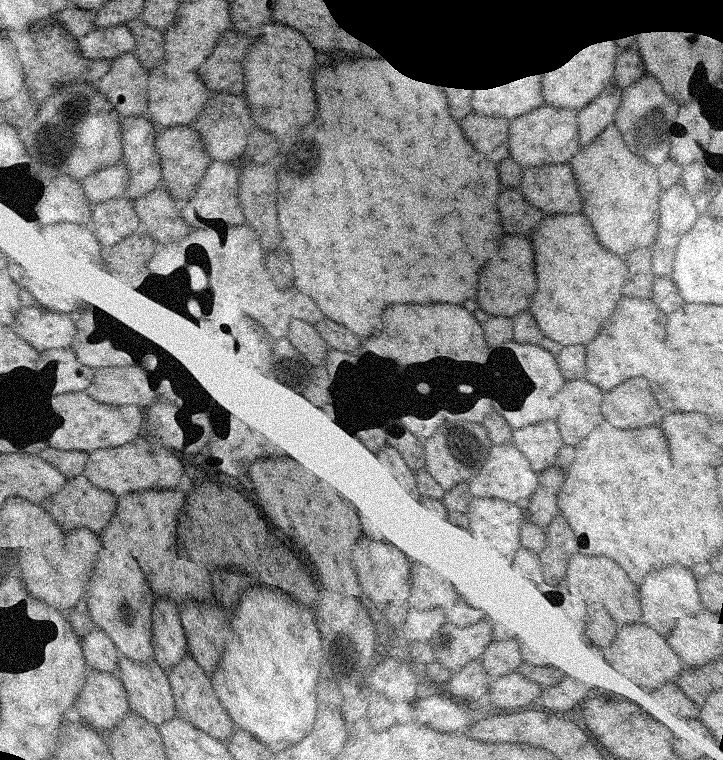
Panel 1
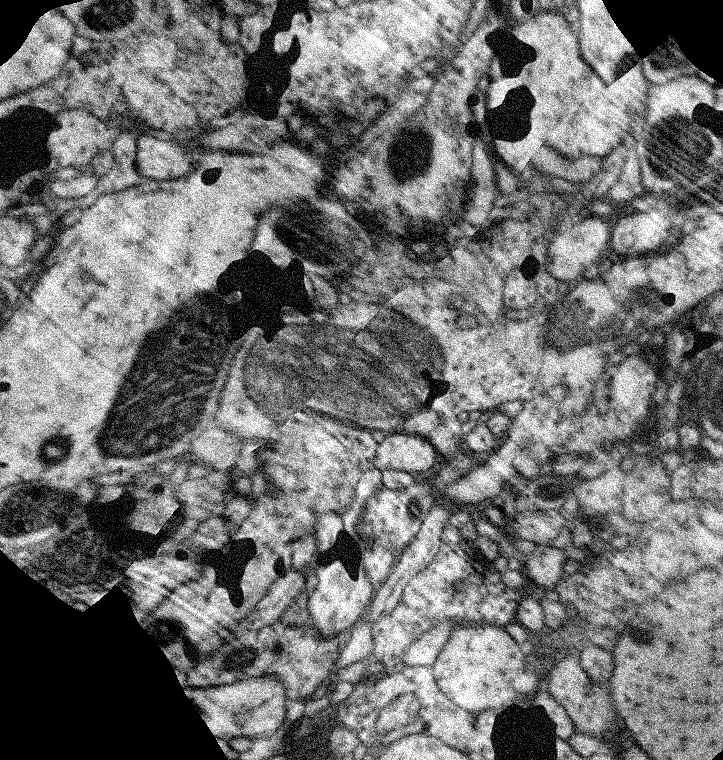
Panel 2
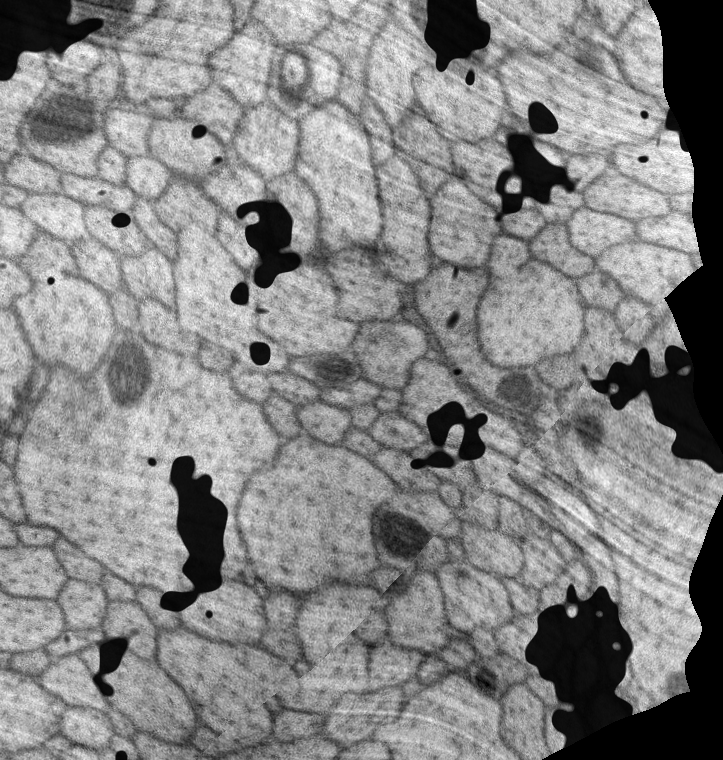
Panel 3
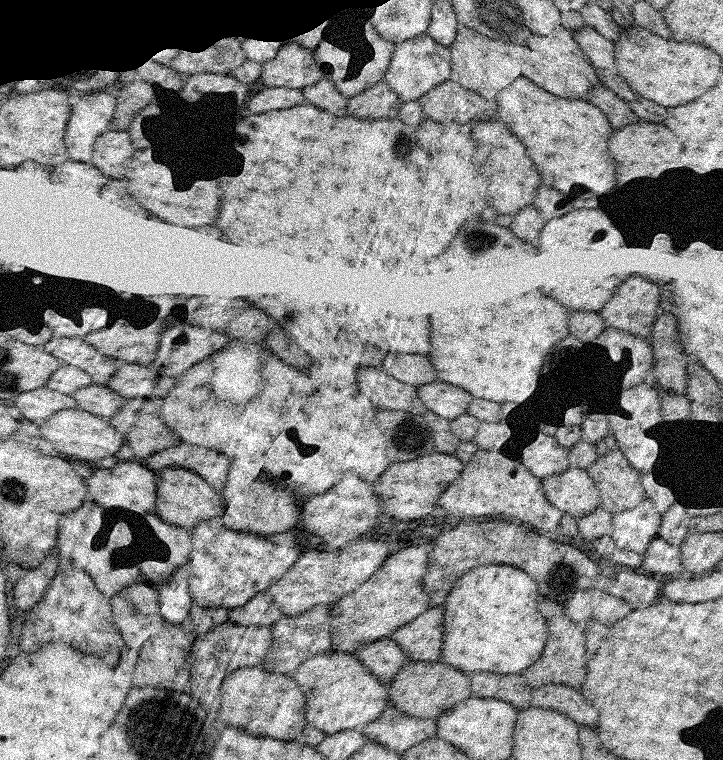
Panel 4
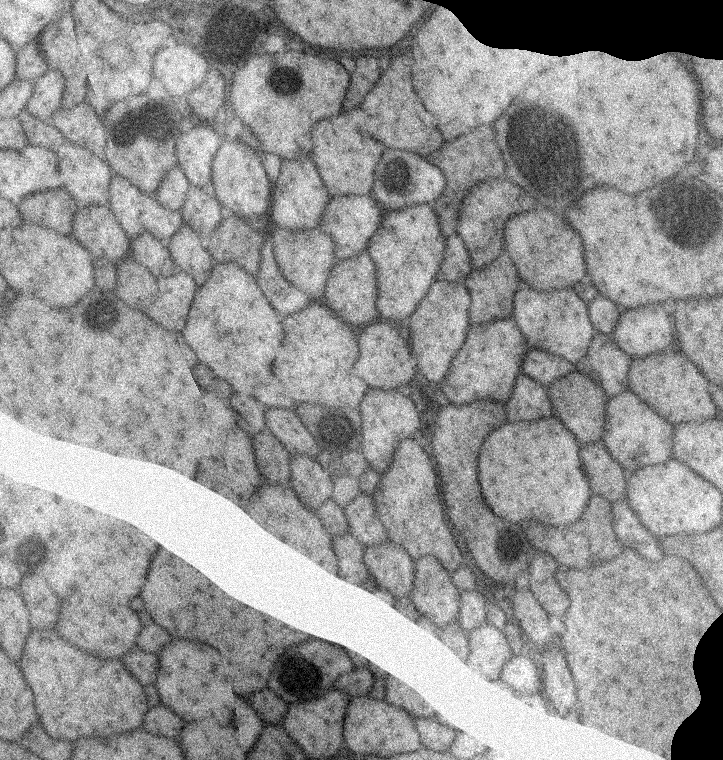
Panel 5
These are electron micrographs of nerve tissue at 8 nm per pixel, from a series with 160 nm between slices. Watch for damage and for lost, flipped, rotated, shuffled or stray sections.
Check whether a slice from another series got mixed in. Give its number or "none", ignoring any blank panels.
2

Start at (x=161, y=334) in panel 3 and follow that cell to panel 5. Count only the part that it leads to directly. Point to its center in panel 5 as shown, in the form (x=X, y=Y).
(x=136, y=286)

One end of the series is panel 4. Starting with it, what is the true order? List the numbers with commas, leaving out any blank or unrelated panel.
4, 5, 1, 3

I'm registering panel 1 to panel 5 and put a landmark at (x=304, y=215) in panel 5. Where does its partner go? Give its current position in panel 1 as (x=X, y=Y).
(x=60, y=339)

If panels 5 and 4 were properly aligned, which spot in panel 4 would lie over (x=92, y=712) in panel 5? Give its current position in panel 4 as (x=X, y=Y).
(x=594, y=149)

